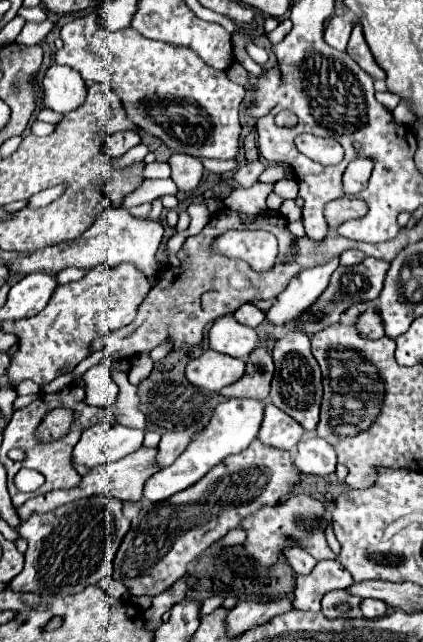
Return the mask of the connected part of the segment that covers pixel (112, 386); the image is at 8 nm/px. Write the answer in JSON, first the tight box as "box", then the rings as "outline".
{"box":[83,365,118,409],"outline":[[[102,365],[90,367],[83,375],[85,392],[92,405],[110,409],[118,401],[118,385]]]}

